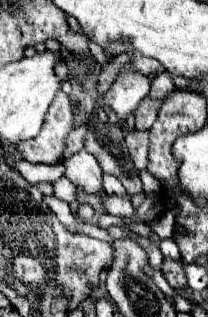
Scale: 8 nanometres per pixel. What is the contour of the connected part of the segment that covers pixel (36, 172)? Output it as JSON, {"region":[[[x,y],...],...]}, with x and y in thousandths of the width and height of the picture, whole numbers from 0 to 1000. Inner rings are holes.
{"region":[[[77,505],[87,543],[144,574],[144,580],[192,580],[192,574],[269,574],[308,549],[308,517],[269,524],[221,524],[221,517],[154,517],[125,505]]]}

